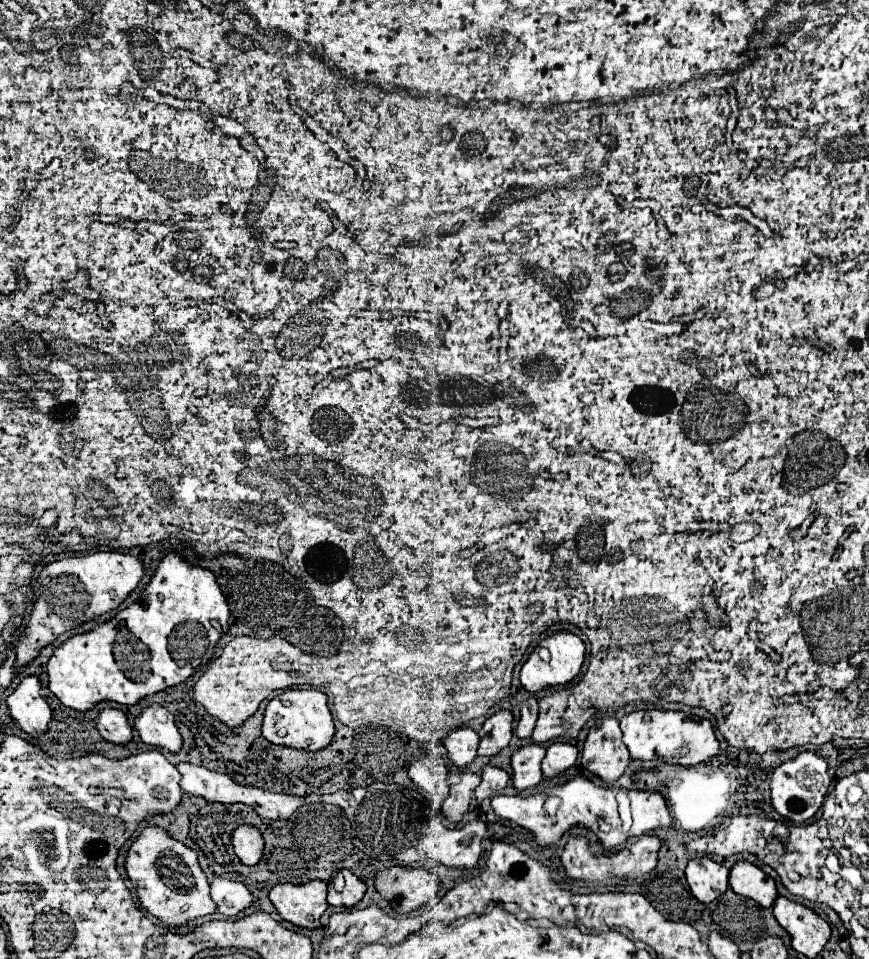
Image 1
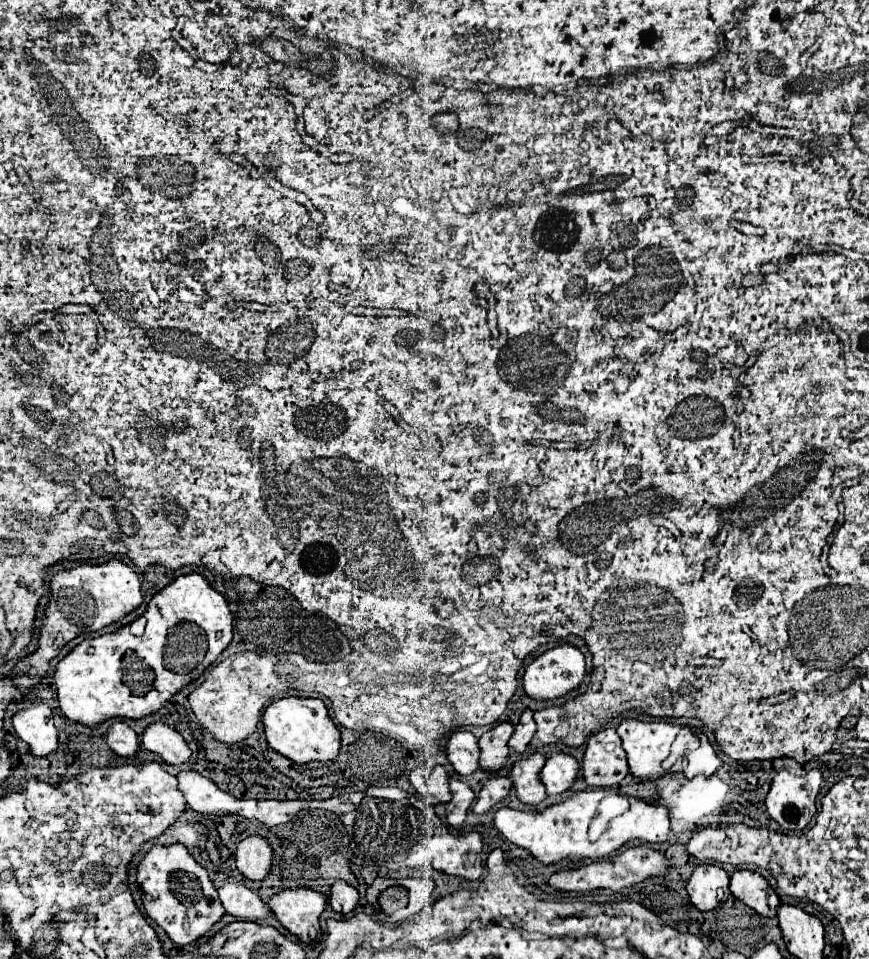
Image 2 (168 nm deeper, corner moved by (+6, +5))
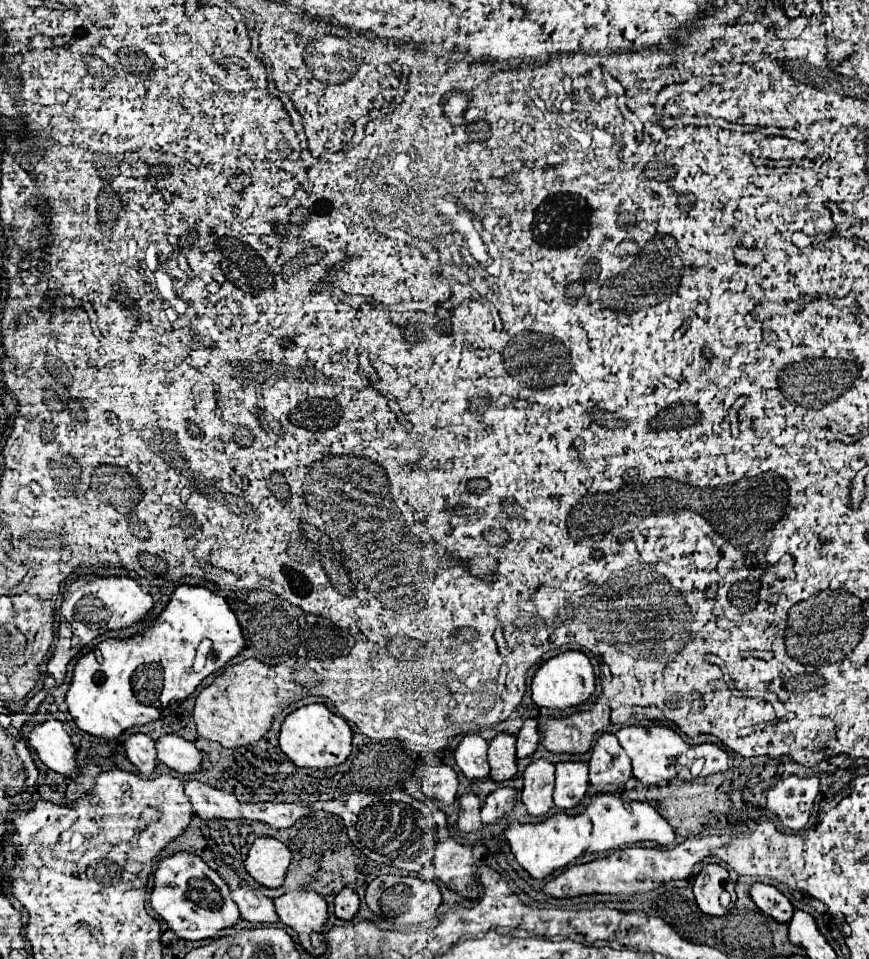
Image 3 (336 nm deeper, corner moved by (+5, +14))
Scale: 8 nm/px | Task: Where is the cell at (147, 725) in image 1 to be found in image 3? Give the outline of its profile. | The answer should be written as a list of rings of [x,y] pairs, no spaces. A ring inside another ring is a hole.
[[[164,734],[156,740],[156,752],[158,760],[164,762],[168,768],[180,772],[180,774],[192,774],[200,768],[200,752],[196,746],[188,740],[184,740],[178,734]]]

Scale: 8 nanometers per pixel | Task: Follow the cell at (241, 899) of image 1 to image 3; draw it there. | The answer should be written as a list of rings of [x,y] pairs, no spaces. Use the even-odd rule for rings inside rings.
[[[242,886],[232,892],[232,900],[236,902],[240,916],[248,922],[254,922],[254,924],[278,922],[278,916],[274,912],[274,902],[256,888]]]

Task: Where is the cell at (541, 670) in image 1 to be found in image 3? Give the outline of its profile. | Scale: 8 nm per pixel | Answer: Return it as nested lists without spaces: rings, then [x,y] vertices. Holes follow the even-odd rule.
[[[566,650],[558,656],[552,656],[550,660],[542,662],[540,668],[534,672],[532,678],[532,700],[538,706],[548,706],[548,708],[570,708],[586,702],[590,694],[594,692],[594,672],[588,656],[578,650]]]

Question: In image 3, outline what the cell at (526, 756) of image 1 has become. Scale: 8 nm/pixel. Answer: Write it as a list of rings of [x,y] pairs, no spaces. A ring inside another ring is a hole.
[[[546,758],[532,760],[524,770],[522,802],[532,816],[544,816],[552,806],[554,788],[554,764]]]

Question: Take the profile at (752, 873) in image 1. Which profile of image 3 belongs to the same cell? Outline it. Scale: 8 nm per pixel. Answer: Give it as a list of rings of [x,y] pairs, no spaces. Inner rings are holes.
[[[756,882],[750,886],[750,896],[764,914],[772,916],[778,922],[790,922],[794,908],[788,902],[788,898],[780,890],[776,890],[774,886]]]

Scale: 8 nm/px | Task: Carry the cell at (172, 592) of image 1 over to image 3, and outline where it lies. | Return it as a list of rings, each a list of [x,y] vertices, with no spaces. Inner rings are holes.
[[[180,584],[170,594],[170,600],[164,606],[164,610],[152,620],[152,626],[148,626],[140,634],[134,634],[132,638],[106,638],[94,650],[80,656],[80,660],[74,666],[72,682],[66,694],[68,712],[80,730],[100,738],[118,738],[126,728],[146,724],[160,716],[170,714],[172,700],[178,702],[188,698],[208,674],[220,670],[242,648],[244,648],[242,630],[226,600],[204,586]],[[202,640],[210,640],[212,646],[206,654],[206,664],[194,666],[196,652]]]

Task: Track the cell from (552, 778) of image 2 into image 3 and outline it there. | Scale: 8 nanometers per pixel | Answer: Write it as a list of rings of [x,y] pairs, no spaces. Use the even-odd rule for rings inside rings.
[[[558,762],[556,764],[556,786],[554,804],[562,810],[580,804],[588,786],[588,764],[586,762]]]

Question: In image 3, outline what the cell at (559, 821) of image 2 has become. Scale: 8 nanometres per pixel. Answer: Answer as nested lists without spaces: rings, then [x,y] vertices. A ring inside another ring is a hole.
[[[596,794],[590,798],[590,804],[582,814],[570,816],[558,812],[542,822],[534,824],[520,824],[512,822],[504,830],[510,848],[524,870],[536,880],[552,874],[552,870],[564,868],[574,858],[582,856],[584,852],[608,852],[616,848],[624,848],[636,842],[652,840],[658,846],[668,846],[676,840],[672,826],[656,812],[656,808],[648,802],[630,802],[612,796],[612,794]]]

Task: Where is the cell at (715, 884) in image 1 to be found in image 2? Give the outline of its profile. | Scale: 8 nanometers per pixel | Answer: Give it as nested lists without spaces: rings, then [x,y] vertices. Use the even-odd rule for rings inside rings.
[[[699,865],[687,883],[691,903],[699,911],[717,909],[719,907],[717,895],[721,891],[725,893],[725,897],[729,895],[729,875],[717,865]]]

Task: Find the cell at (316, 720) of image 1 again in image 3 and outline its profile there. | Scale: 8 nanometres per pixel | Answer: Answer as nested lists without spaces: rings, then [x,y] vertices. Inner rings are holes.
[[[308,704],[290,712],[280,726],[282,752],[302,768],[328,768],[342,764],[352,750],[352,730],[340,716],[332,714],[326,704]]]

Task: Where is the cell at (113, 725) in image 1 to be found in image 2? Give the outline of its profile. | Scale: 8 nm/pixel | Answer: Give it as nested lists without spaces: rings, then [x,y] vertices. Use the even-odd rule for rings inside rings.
[[[125,723],[111,725],[111,729],[107,733],[107,743],[119,757],[137,757],[139,749],[141,749],[137,733]]]

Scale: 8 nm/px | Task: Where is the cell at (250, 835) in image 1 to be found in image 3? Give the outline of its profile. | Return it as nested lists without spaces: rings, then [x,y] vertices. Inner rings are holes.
[[[260,836],[250,846],[244,866],[258,884],[266,888],[276,888],[282,884],[290,860],[292,854],[286,844],[278,842],[276,838]]]

